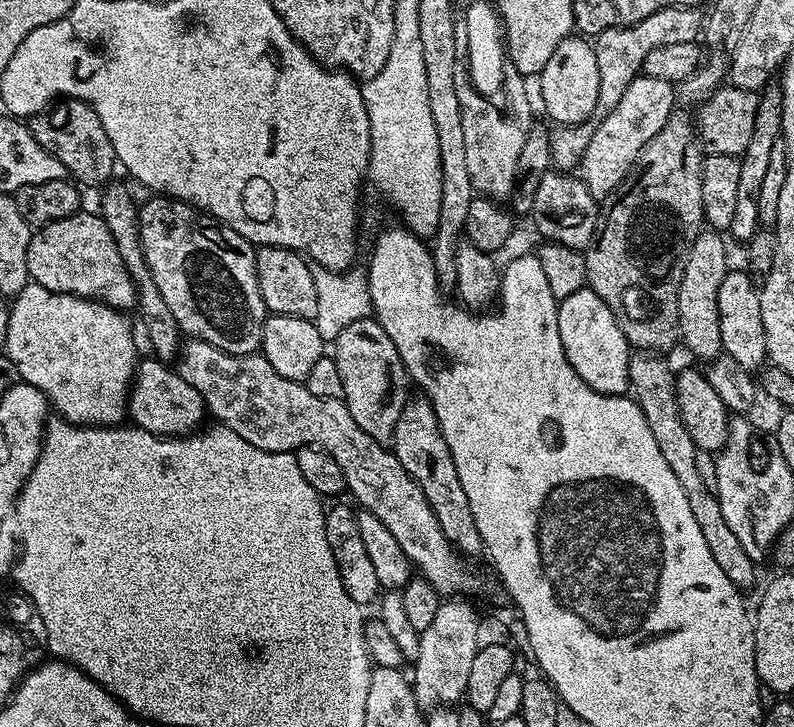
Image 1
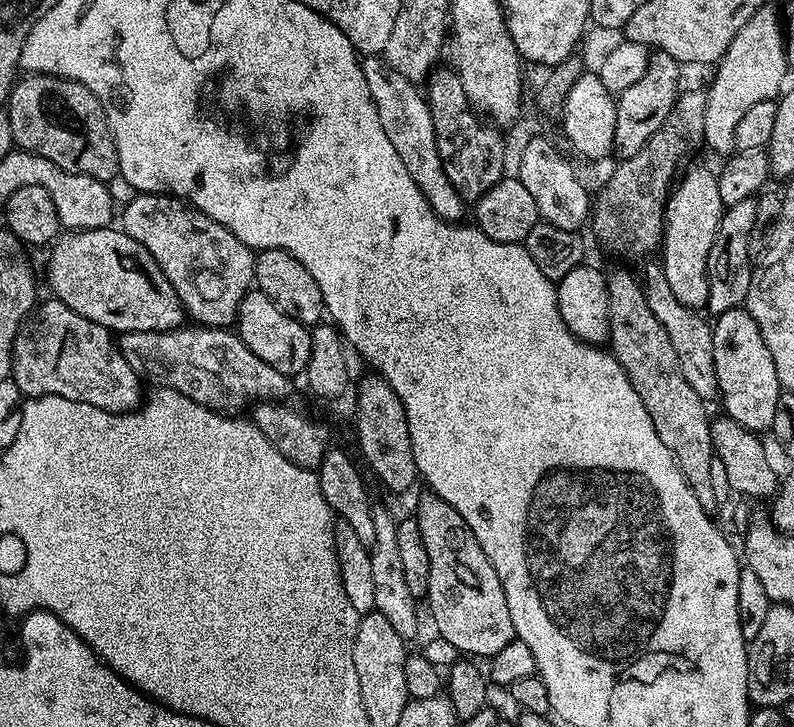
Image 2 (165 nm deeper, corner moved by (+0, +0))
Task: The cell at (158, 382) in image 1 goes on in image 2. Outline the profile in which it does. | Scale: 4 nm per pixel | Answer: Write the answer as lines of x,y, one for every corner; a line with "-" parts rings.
48,298
31,313
30,322
25,323
15,342
12,343
12,371
10,378
18,386
21,397
35,398
37,396
61,396
74,402
86,402
90,406
98,406
98,410
107,412
130,412
140,407
141,377
122,358
120,345
114,339
113,333
107,328
98,326
98,322
90,322
90,318
82,318
70,306
61,300

